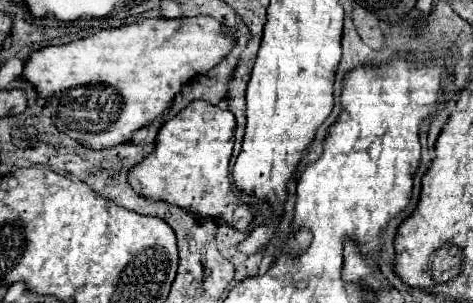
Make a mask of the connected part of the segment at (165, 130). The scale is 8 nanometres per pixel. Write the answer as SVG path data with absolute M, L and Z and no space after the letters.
M193 101L189 107L185 107L181 113L177 113L173 119L169 119L157 133L155 149L129 171L129 183L133 189L149 199L163 199L167 203L185 207L201 217L211 217L211 219L221 219L229 223L231 227L245 231L247 225L255 217L255 205L243 203L239 199L239 193L231 189L229 181L229 161L233 153L233 143L235 143L235 119L229 109L219 109L217 105L211 105L207 101Z

